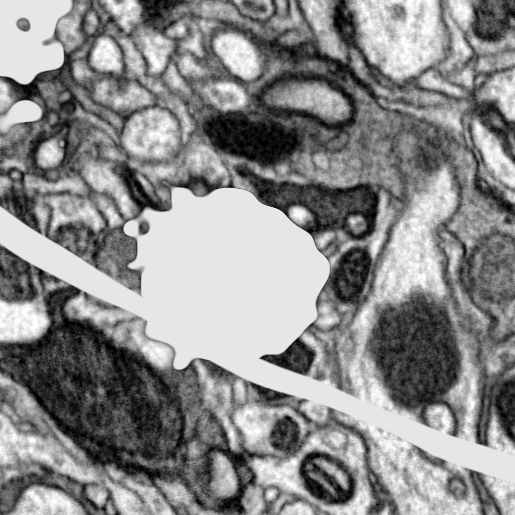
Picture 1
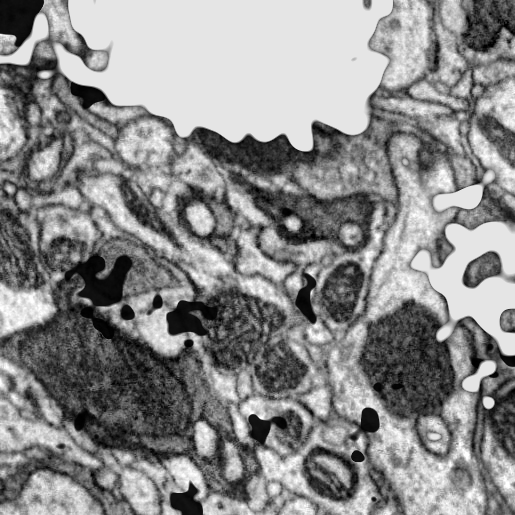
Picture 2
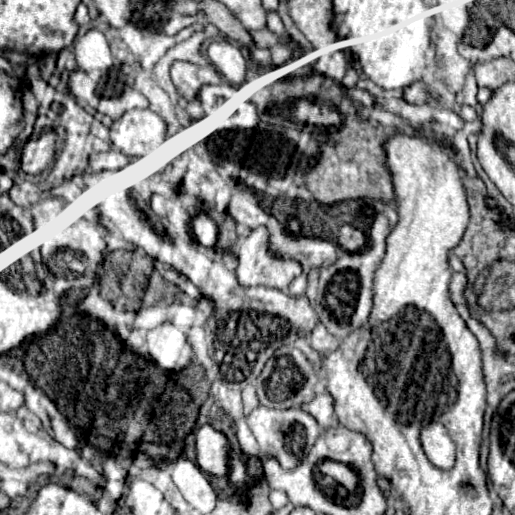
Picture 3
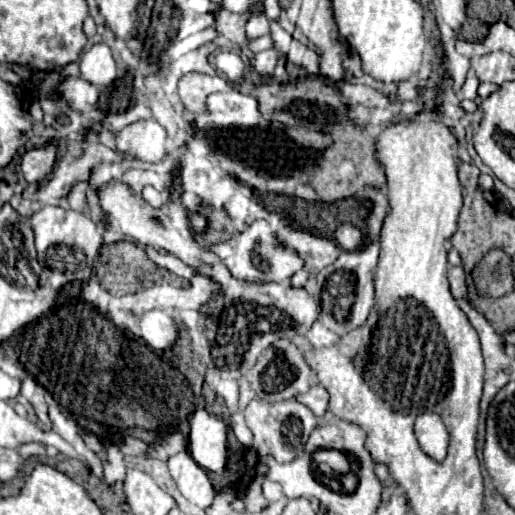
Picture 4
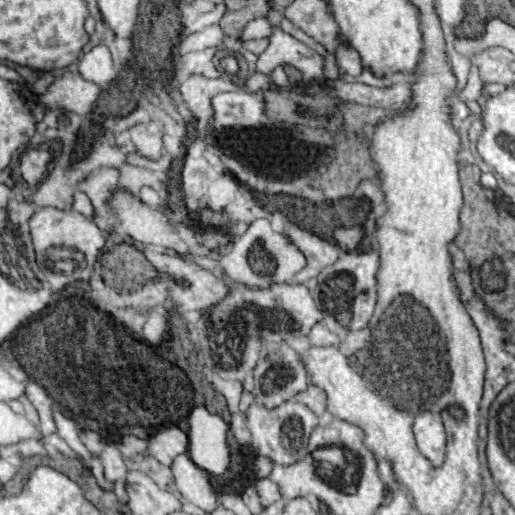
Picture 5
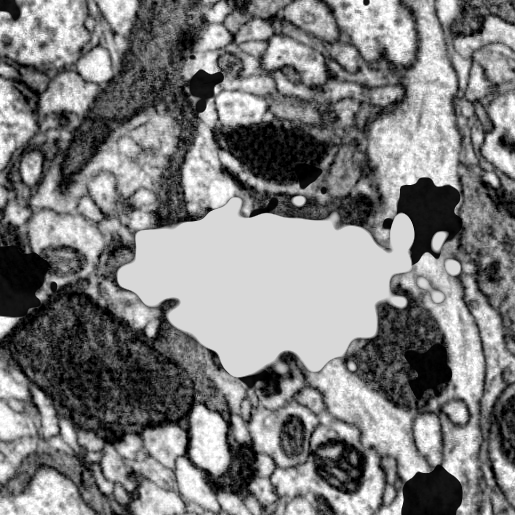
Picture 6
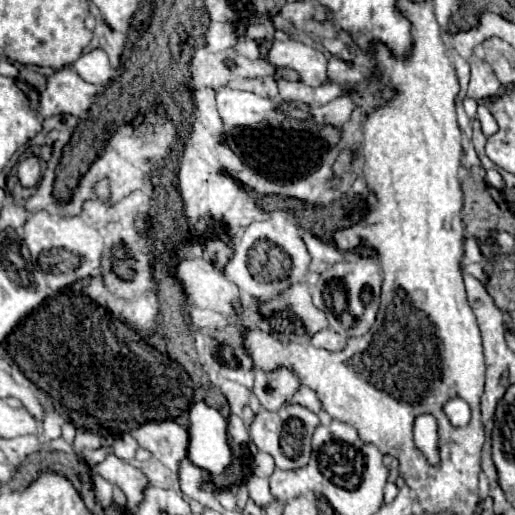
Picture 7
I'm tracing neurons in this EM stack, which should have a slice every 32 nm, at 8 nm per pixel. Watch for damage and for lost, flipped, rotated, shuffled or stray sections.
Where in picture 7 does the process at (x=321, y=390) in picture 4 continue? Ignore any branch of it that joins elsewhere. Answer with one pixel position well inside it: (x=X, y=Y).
(x=304, y=397)

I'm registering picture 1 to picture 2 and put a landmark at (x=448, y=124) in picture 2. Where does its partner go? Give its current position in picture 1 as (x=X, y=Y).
(x=452, y=115)

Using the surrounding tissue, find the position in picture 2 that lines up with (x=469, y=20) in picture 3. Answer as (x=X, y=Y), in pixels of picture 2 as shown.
(x=468, y=18)

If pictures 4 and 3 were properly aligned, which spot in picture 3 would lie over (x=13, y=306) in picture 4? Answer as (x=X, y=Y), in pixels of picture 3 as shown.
(x=17, y=313)

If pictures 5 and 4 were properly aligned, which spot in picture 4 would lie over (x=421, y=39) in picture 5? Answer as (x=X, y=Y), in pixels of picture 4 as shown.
(x=421, y=39)

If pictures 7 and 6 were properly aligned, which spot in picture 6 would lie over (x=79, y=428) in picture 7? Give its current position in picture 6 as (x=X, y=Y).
(x=79, y=428)

